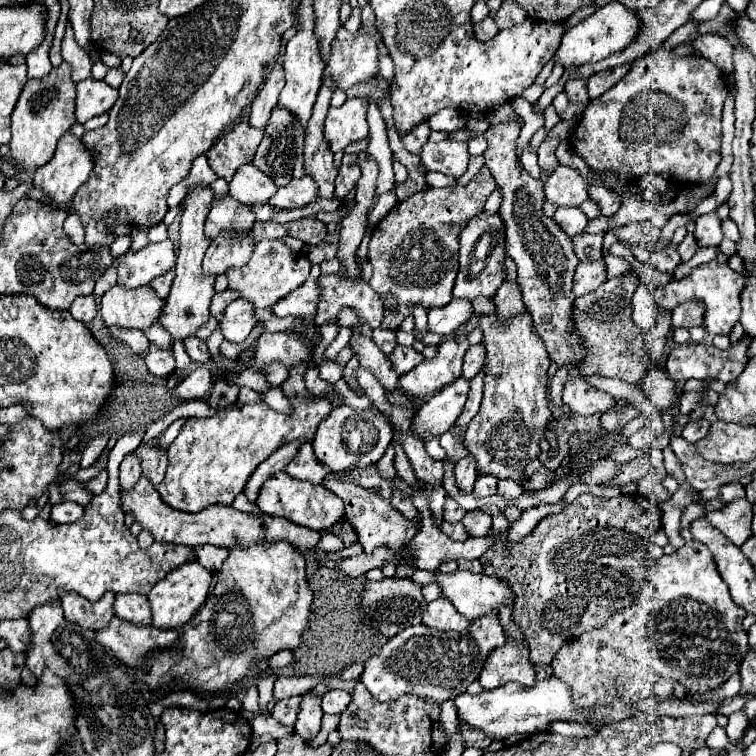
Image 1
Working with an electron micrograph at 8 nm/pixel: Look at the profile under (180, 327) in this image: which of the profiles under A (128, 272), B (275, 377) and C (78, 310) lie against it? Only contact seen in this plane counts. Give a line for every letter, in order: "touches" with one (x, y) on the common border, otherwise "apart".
A: touches (175, 260)
B: apart
C: apart

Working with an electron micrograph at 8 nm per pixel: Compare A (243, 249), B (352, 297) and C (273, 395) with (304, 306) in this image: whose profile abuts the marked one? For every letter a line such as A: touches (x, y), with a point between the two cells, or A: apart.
A: apart
B: touches (318, 299)
C: apart

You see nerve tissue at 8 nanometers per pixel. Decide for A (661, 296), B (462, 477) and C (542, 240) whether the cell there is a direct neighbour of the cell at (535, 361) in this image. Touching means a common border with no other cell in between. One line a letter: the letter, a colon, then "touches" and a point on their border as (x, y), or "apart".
A: apart
B: touches (474, 462)
C: touches (538, 335)

